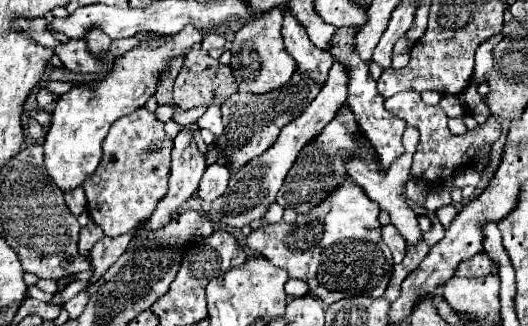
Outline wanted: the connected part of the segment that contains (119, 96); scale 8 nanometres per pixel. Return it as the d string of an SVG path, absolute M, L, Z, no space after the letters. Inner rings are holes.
M187 25L181 33L171 35L171 41L149 43L131 49L127 55L115 61L113 69L103 79L99 79L93 89L75 85L69 93L59 97L43 147L45 167L63 193L69 193L71 189L79 187L87 177L91 177L91 173L95 173L101 161L101 143L107 137L107 131L113 121L145 105L147 99L155 93L157 79L167 69L169 59L185 55L193 45L203 39L201 35L201 29Z

